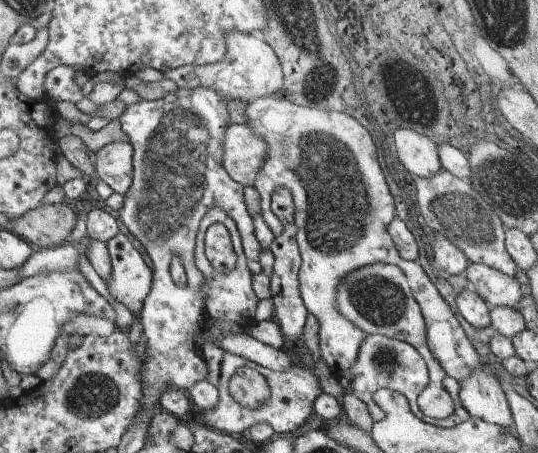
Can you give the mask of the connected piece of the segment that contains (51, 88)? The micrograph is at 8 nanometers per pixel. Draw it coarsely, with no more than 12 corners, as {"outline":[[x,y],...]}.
{"outline":[[59,65],[45,75],[52,97],[75,104],[86,97],[75,70]]}

